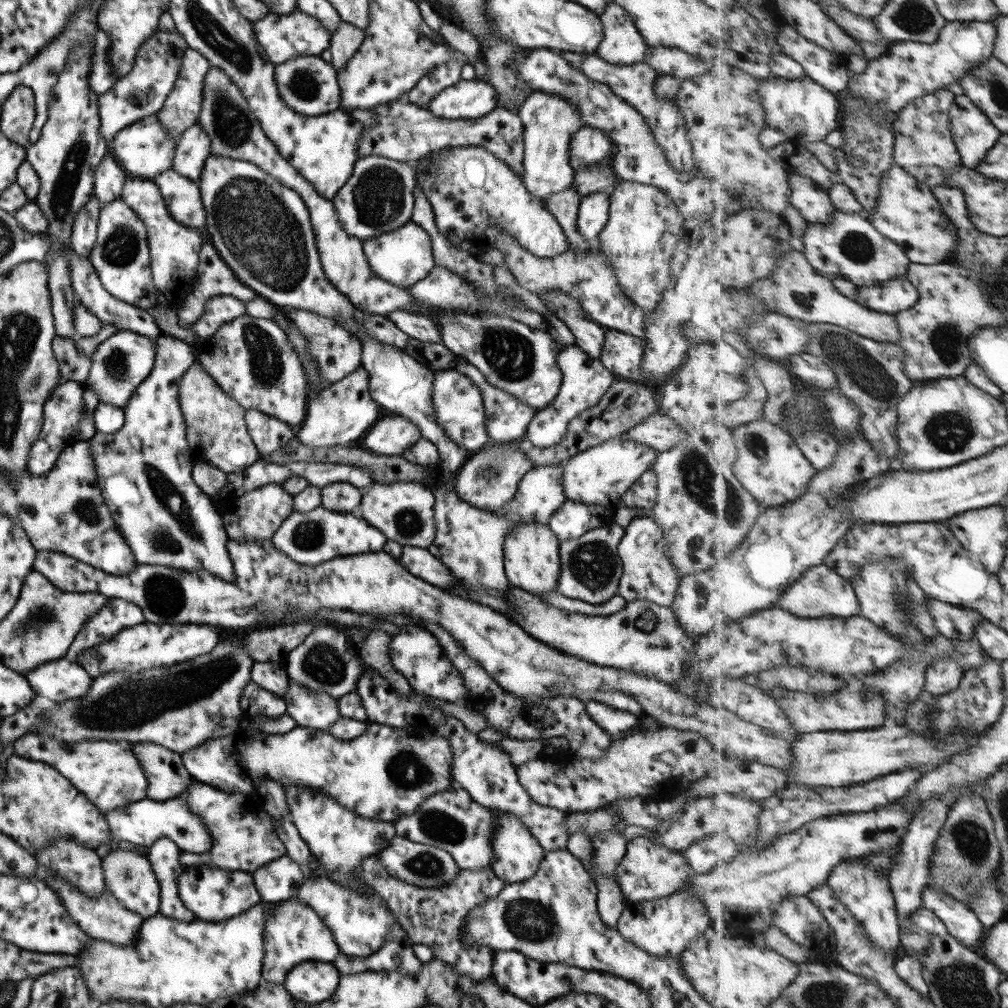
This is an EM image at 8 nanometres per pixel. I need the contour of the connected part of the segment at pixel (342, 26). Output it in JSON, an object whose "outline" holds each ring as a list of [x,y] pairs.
{"outline":[[[341,21],[331,38],[332,65],[340,71],[348,60],[358,52],[364,40],[364,31],[348,22]]]}

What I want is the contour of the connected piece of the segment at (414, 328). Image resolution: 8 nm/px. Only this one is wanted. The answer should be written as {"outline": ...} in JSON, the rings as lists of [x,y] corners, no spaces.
{"outline":[[[395,310],[388,313],[388,320],[392,320],[402,332],[422,342],[440,343],[442,334],[438,320],[434,321],[432,316],[422,316],[406,311]]]}

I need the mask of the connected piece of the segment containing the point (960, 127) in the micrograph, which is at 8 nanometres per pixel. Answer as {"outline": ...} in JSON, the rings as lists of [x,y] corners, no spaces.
{"outline":[[[965,93],[957,96],[955,104],[952,105],[951,118],[951,126],[965,166],[976,169],[984,165],[1003,138],[1002,129]]]}

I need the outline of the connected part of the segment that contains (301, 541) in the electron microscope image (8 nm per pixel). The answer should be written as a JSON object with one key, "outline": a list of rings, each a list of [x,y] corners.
{"outline":[[[318,506],[314,511],[295,511],[276,529],[272,545],[298,564],[320,565],[340,556],[352,556],[368,552],[380,552],[386,544],[384,533],[368,524],[354,513],[334,512]]]}

